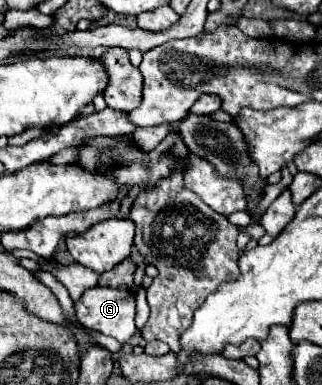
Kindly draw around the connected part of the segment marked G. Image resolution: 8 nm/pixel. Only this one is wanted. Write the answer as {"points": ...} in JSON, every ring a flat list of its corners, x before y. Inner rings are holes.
{"points":[[112,287,86,289,82,299,74,303,78,321,102,335,110,335,122,343,136,333,136,303,132,291]]}

